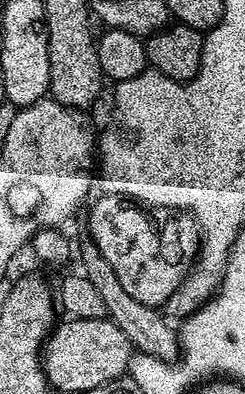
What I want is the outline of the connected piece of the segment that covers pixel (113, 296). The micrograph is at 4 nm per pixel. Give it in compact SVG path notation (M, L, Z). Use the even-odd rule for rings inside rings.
M84 238L84 241L78 244L78 260L79 256L80 264L84 267L81 268L82 274L90 280L91 285L98 290L99 295L106 302L107 319L114 321L118 330L122 330L122 334L126 334L133 349L140 354L171 361L180 352L180 337L177 329L171 328L167 324L169 321L157 309L138 302L138 298L130 298L130 294L126 294L126 290L122 290L122 286L118 282L118 274L114 274L110 262L106 262L106 258L102 258L98 246L92 243L91 239Z

